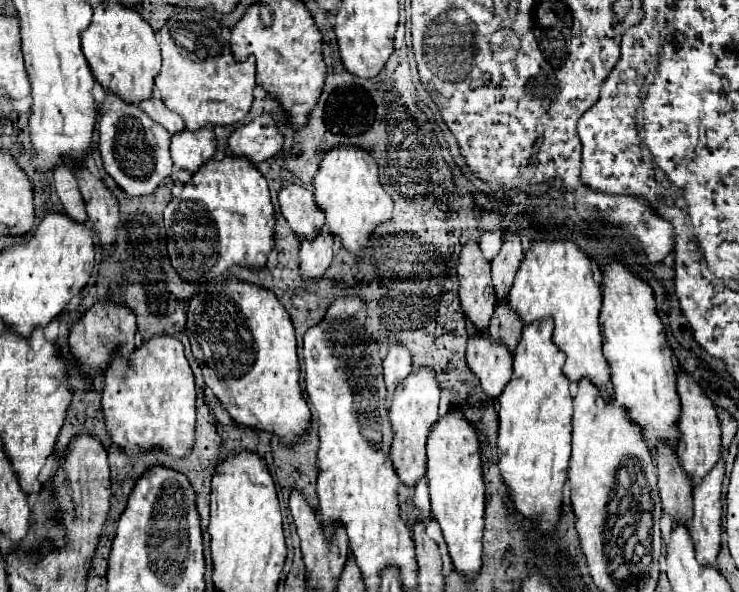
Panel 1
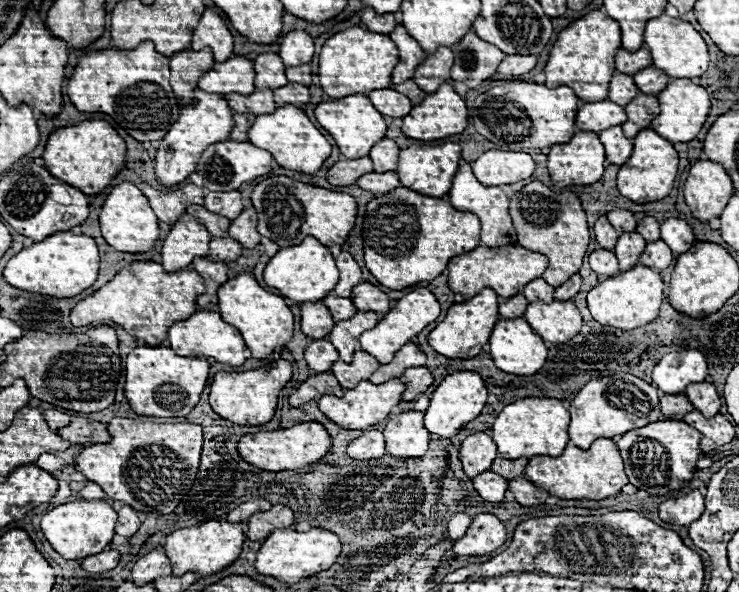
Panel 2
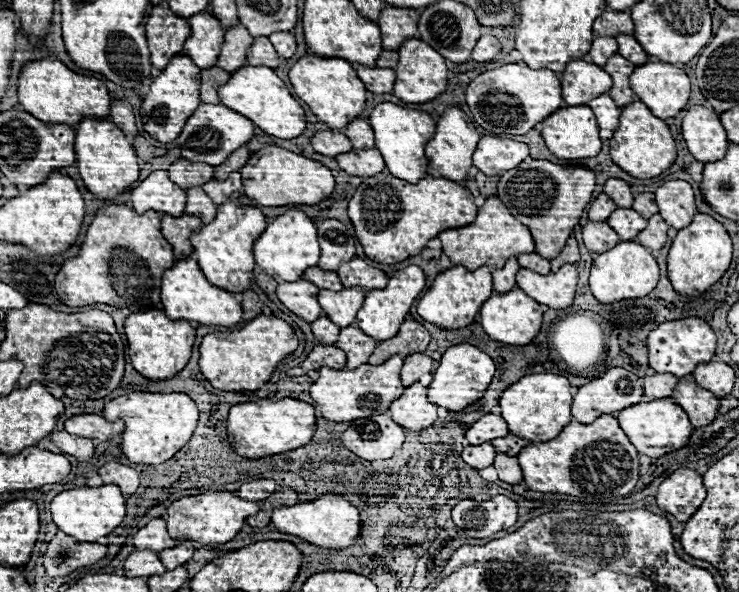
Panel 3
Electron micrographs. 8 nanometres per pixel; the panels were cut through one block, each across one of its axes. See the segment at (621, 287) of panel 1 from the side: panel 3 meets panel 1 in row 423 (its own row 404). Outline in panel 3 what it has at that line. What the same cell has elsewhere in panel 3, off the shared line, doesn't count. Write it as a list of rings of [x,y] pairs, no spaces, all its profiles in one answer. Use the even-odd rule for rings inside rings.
[[[670,398],[640,402],[630,408],[624,408],[618,412],[618,422],[620,422],[620,428],[626,432],[626,436],[630,438],[630,442],[636,446],[636,450],[650,458],[660,458],[668,452],[680,450],[682,446],[688,444],[688,438],[692,432],[692,424],[686,412],[678,404],[674,404]]]

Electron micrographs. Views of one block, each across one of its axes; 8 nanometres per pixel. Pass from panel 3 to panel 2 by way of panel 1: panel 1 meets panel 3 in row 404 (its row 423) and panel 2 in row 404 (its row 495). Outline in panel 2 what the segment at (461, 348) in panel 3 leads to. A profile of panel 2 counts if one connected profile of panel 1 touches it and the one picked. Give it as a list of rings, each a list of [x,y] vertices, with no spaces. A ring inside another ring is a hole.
[[[462,370],[448,374],[430,396],[430,406],[424,416],[424,426],[428,432],[438,434],[440,438],[452,438],[462,430],[464,424],[472,422],[482,412],[484,404],[486,404],[486,384],[482,376],[478,376],[478,372]]]

